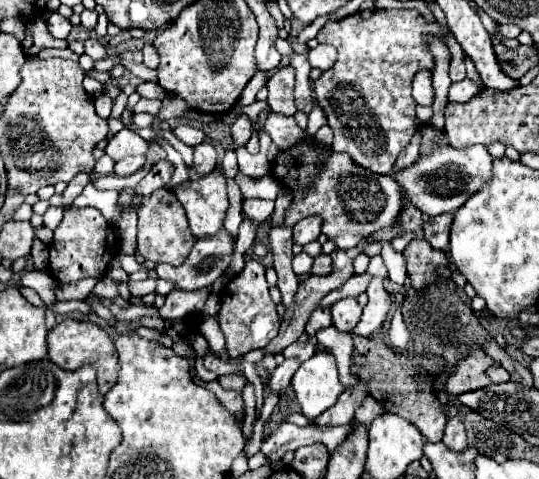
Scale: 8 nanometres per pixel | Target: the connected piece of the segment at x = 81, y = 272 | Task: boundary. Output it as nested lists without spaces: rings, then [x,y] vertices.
[[[67,208],[61,224],[55,228],[53,242],[49,244],[49,274],[59,284],[75,284],[83,278],[101,278],[107,272],[107,266],[118,253],[117,237],[112,224],[101,216],[97,208]]]

